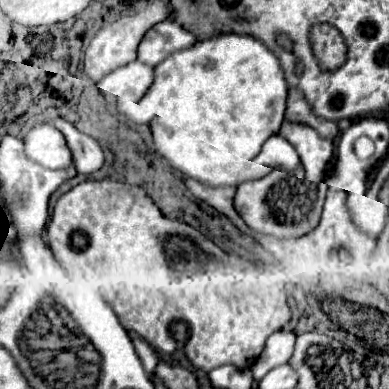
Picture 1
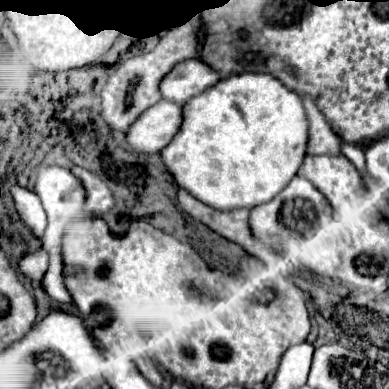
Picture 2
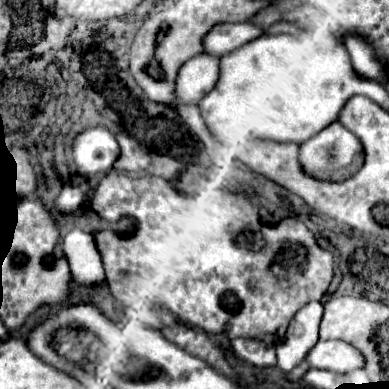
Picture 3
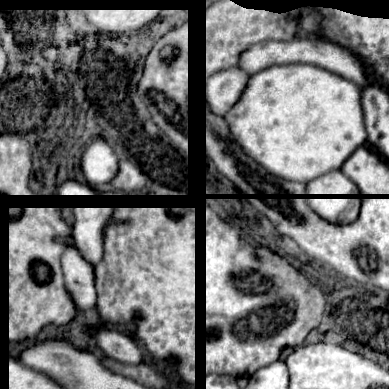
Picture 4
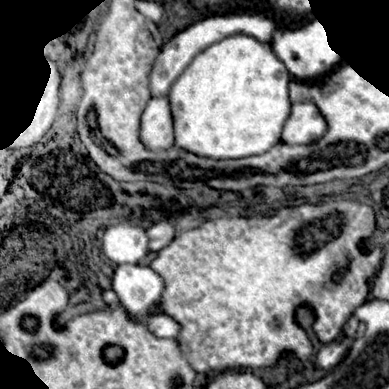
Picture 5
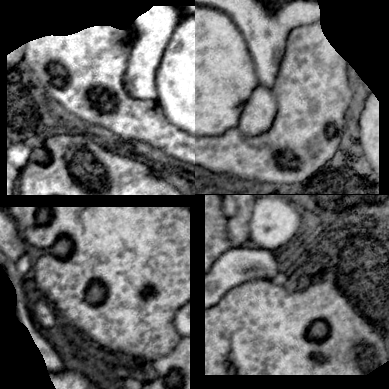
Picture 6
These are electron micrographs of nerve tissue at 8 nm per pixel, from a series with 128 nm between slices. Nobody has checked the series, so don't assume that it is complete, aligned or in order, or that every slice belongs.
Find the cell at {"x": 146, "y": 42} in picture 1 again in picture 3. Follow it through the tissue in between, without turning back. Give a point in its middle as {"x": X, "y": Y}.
{"x": 224, "y": 39}

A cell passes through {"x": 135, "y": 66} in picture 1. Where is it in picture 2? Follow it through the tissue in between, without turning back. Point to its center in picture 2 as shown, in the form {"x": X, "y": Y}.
{"x": 154, "y": 130}

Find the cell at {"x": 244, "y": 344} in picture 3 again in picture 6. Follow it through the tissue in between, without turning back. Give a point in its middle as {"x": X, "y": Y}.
{"x": 42, "y": 314}

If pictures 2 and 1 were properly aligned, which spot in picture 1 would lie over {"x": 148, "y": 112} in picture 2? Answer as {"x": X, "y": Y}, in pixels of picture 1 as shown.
{"x": 133, "y": 72}

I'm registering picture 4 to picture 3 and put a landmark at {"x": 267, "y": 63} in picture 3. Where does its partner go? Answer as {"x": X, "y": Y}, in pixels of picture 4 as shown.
{"x": 279, "y": 82}

